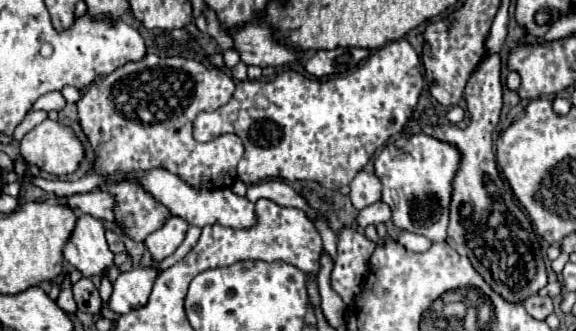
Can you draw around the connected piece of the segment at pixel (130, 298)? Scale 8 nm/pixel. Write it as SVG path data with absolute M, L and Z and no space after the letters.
M132 268L130 272L122 272L112 284L108 308L116 314L126 314L136 306L144 306L154 280L156 268Z

